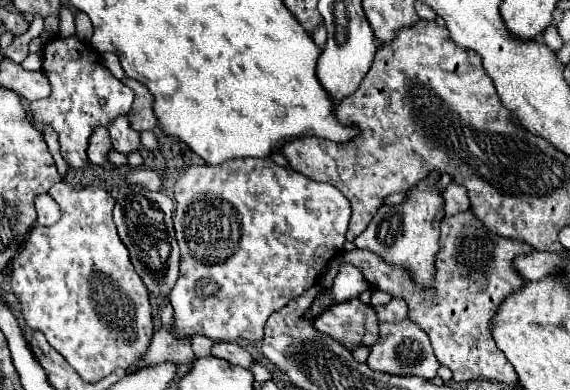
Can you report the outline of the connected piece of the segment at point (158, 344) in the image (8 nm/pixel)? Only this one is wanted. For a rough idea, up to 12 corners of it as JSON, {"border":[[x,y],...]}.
{"border":[[172,306],[162,310],[162,328],[146,354],[128,368],[138,372],[166,361],[192,366],[190,340],[170,332]]}

